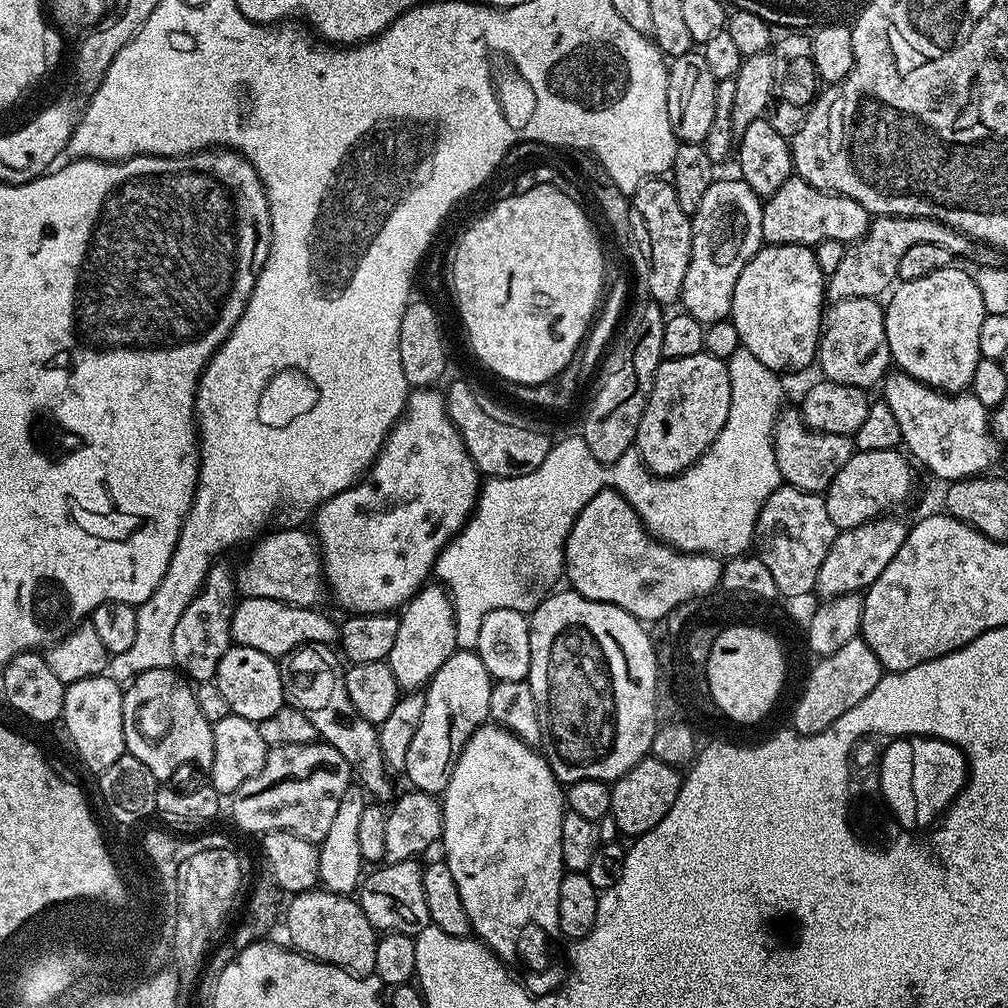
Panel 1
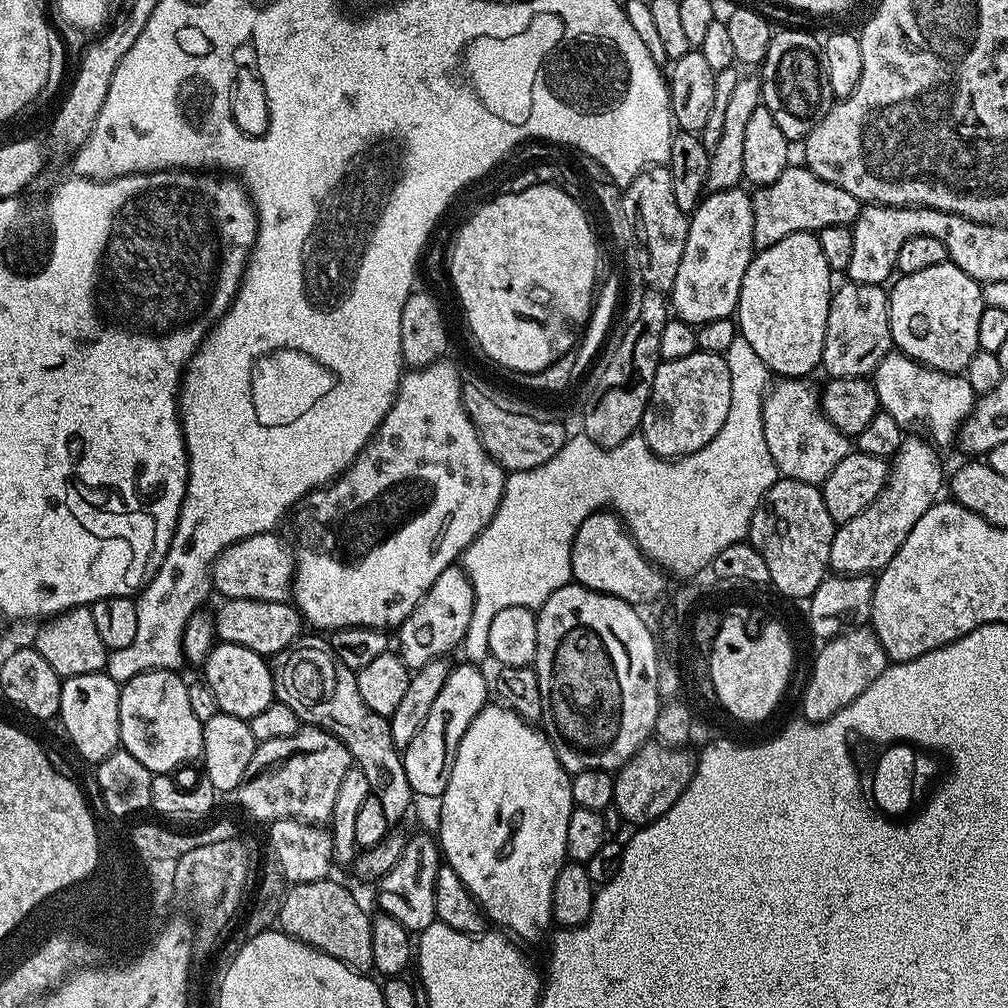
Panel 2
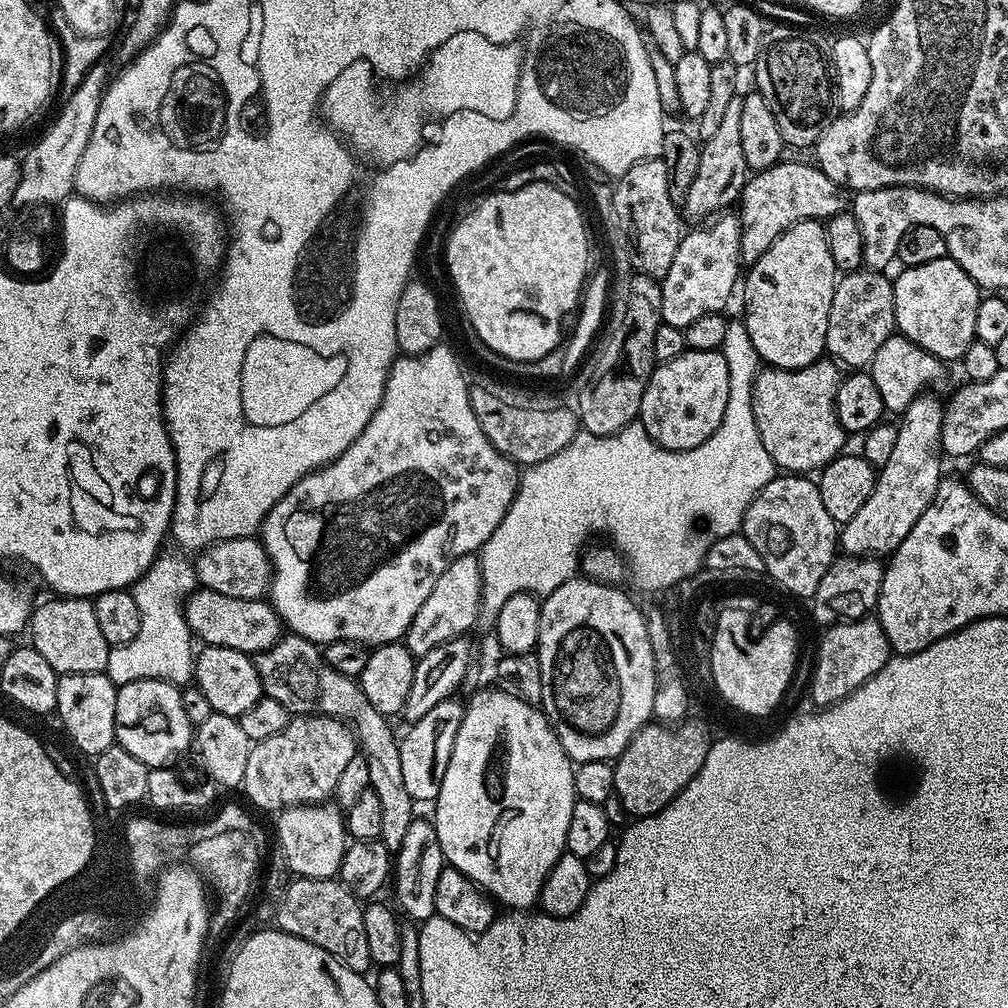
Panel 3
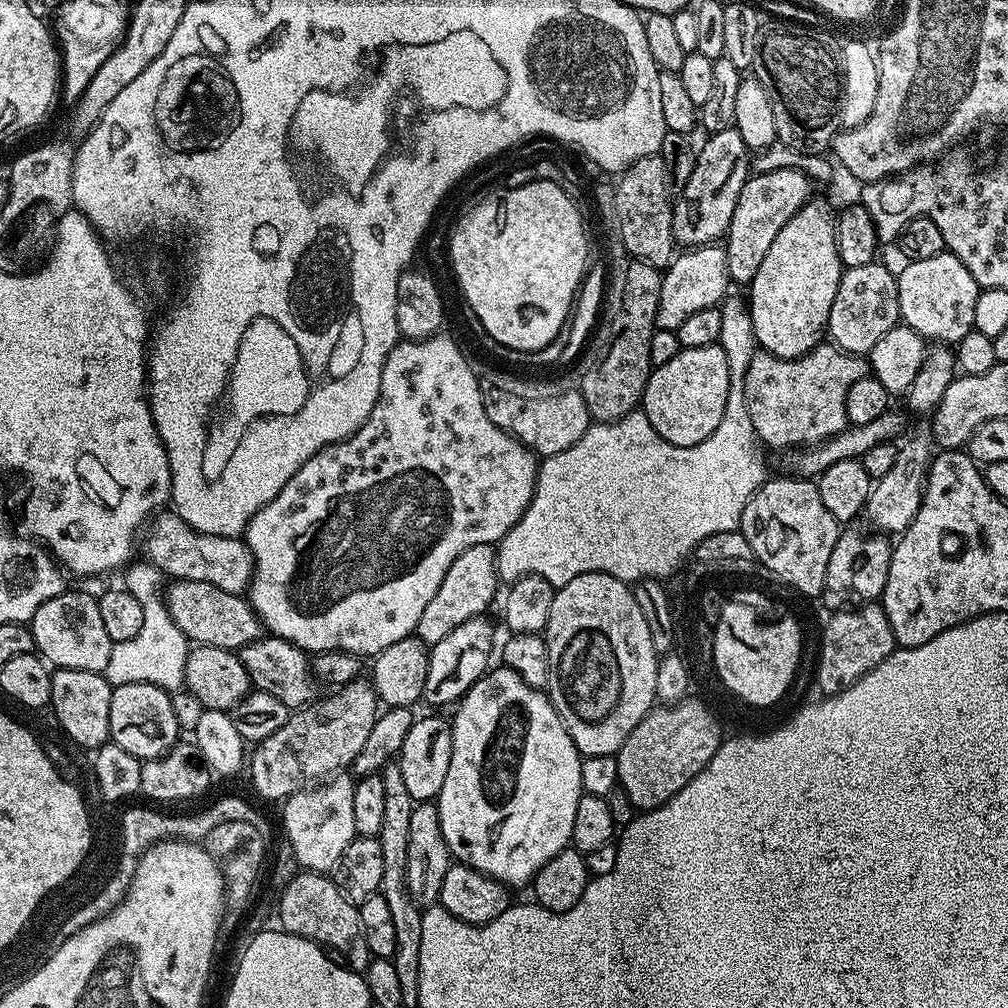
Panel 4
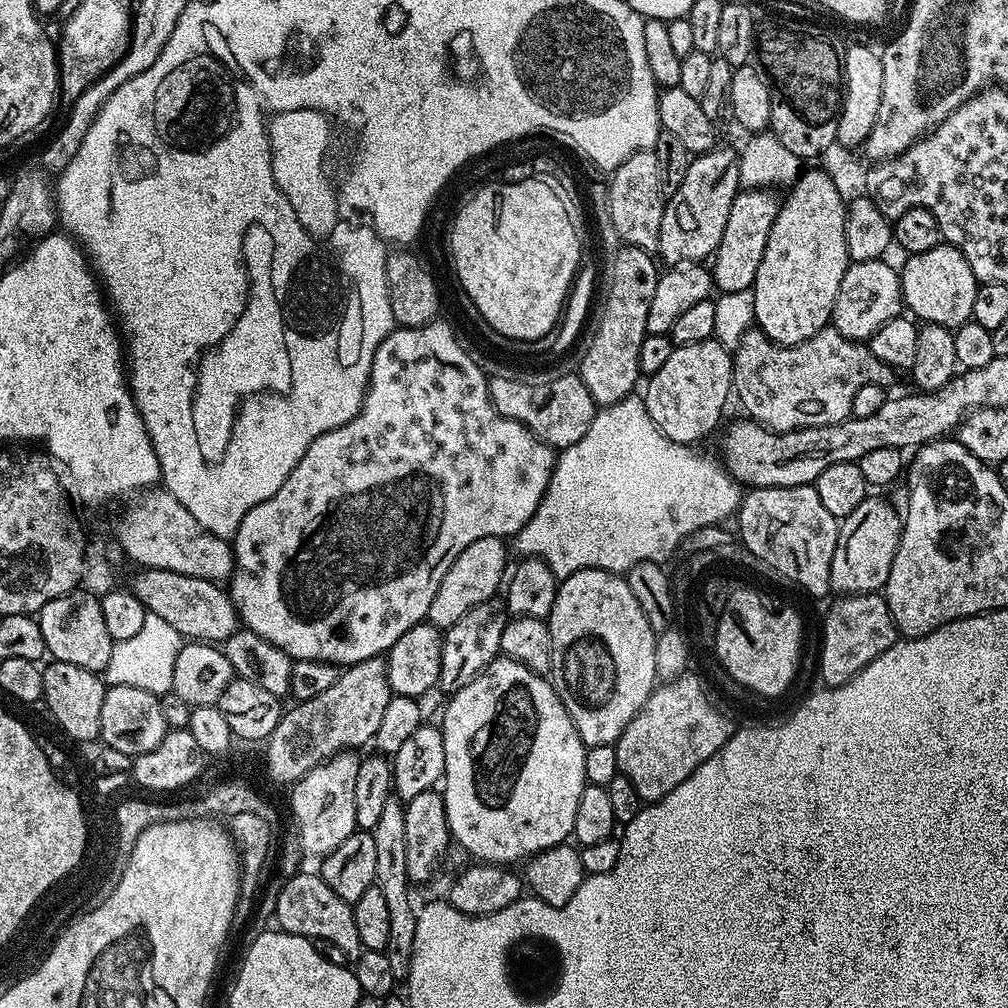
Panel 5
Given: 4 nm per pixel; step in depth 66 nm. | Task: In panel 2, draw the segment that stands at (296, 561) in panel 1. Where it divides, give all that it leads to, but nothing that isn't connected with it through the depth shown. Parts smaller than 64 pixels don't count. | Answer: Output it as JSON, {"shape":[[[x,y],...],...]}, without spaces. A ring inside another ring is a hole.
{"shape":[[[275,531],[263,532],[262,534],[254,534],[250,538],[245,540],[239,540],[230,545],[226,550],[222,550],[222,554],[218,554],[218,558],[212,564],[212,570],[210,573],[210,579],[212,581],[212,587],[218,593],[221,592],[221,597],[227,598],[229,600],[283,600],[287,601],[289,599],[292,590],[292,573],[294,571],[294,552],[291,547],[288,548],[283,544],[282,541],[276,537],[277,533]]]}

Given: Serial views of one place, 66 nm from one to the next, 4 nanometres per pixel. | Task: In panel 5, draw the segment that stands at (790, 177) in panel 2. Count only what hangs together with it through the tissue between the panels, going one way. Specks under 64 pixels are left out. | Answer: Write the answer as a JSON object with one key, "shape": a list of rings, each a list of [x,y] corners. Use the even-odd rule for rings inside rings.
{"shape":[[[745,188],[737,192],[726,218],[726,230],[722,230],[722,242],[718,242],[710,260],[712,283],[717,293],[746,290],[756,281],[762,254],[766,254],[768,235],[782,203],[781,197],[774,193],[768,188]]]}

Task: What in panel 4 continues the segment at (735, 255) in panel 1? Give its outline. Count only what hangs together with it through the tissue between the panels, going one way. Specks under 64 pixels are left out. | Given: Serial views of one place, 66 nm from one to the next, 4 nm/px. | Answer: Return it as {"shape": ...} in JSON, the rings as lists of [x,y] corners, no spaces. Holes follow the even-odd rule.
{"shape":[[[719,243],[702,244],[698,248],[681,251],[672,263],[663,269],[660,277],[657,328],[675,332],[676,328],[682,326],[682,322],[686,322],[686,318],[690,318],[697,310],[717,307],[725,299],[729,291],[727,288],[730,288],[730,281],[726,270],[726,254]]]}

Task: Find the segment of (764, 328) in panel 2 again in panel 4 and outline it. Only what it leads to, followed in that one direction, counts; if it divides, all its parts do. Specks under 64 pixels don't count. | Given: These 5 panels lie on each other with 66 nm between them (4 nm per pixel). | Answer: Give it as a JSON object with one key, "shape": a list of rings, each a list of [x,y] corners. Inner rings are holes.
{"shape":[[[813,198],[790,218],[790,222],[786,222],[786,226],[782,226],[782,230],[778,230],[778,238],[774,238],[770,250],[766,250],[766,258],[762,258],[762,266],[758,266],[758,274],[752,279],[750,311],[757,345],[778,358],[793,360],[821,343],[826,336],[830,306],[834,306],[834,294],[838,294],[841,271],[834,208],[832,212],[826,201]]]}

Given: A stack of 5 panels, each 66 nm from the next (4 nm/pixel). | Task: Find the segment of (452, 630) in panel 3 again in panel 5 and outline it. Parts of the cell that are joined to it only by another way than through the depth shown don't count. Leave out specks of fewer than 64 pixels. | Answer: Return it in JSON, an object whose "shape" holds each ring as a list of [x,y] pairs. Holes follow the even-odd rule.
{"shape":[[[498,536],[478,538],[478,542],[470,542],[470,546],[466,546],[466,550],[458,554],[458,558],[454,558],[450,570],[446,570],[442,578],[442,586],[438,586],[438,594],[434,594],[434,602],[430,602],[427,623],[447,630],[454,626],[454,622],[458,622],[458,618],[462,618],[462,614],[466,614],[466,610],[474,610],[474,606],[493,599],[499,593],[496,592],[499,588],[501,591],[509,567],[508,548],[504,544],[507,543]]]}

